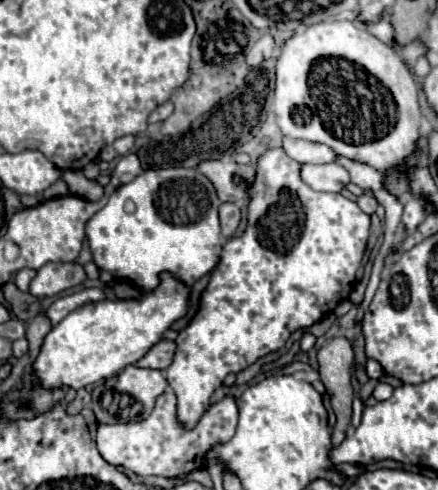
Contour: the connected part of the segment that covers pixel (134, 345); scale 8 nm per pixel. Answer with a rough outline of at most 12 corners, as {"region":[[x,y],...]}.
{"region":[[164,273],[142,301],[82,305],[32,375],[82,389],[134,365],[186,313]]}

